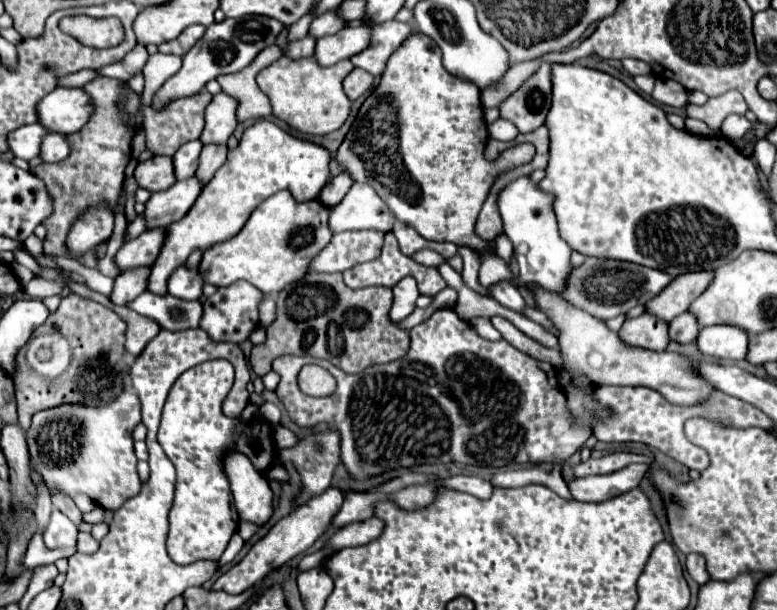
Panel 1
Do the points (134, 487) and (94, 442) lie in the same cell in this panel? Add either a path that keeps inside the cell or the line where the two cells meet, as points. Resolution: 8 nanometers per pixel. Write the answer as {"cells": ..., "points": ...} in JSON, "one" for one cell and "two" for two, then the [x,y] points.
{"cells":"one","points":[[122,472]]}

